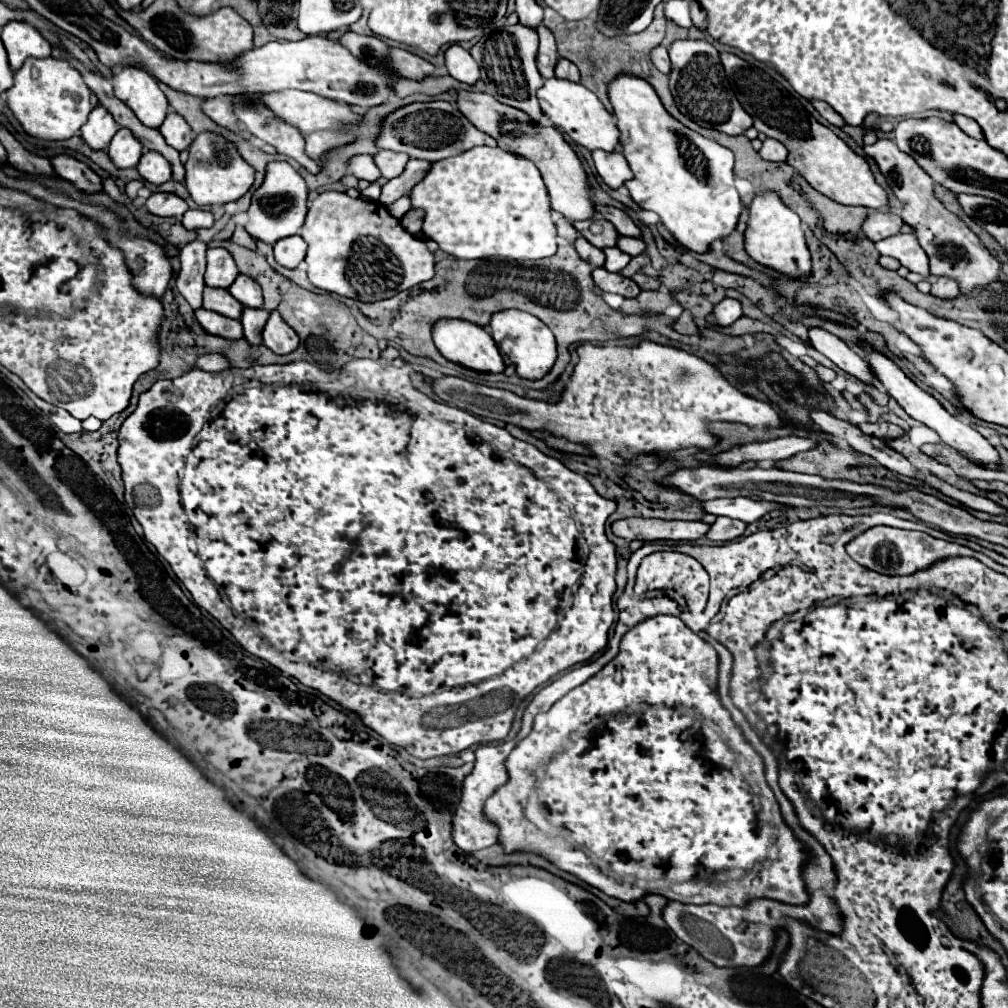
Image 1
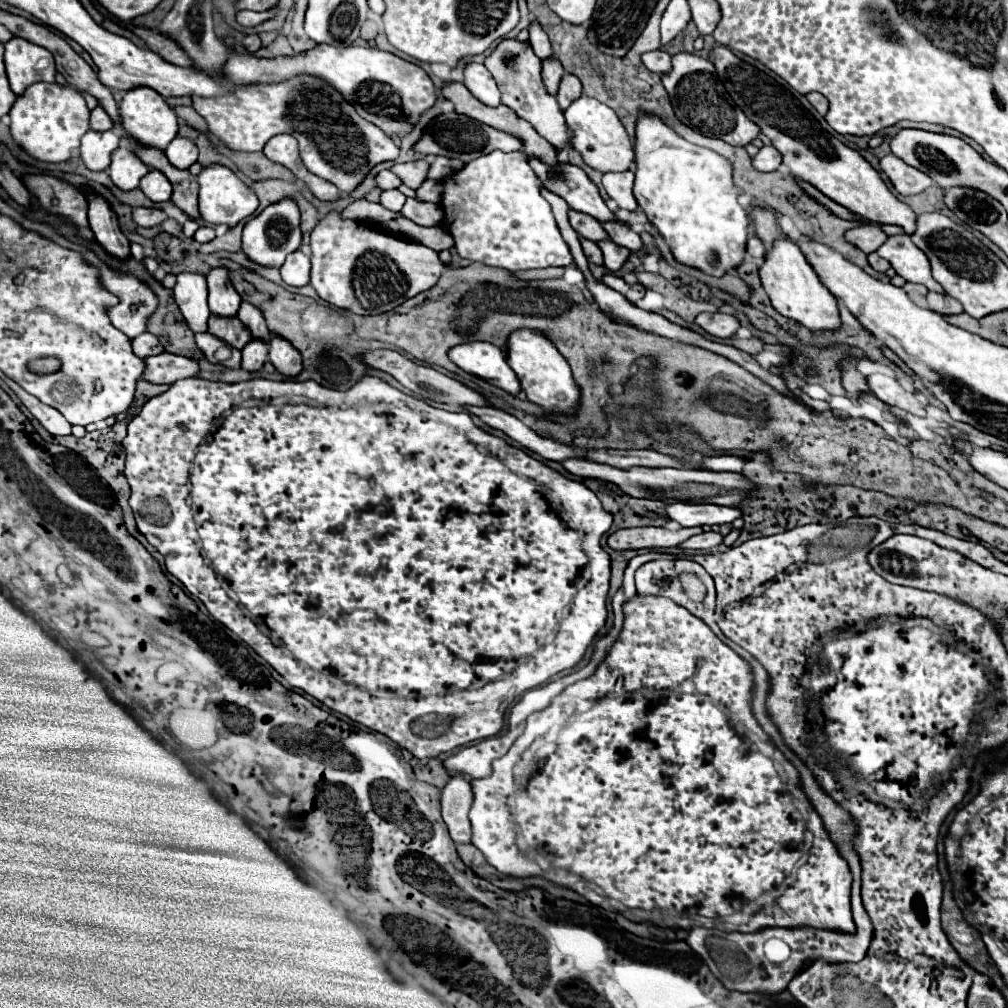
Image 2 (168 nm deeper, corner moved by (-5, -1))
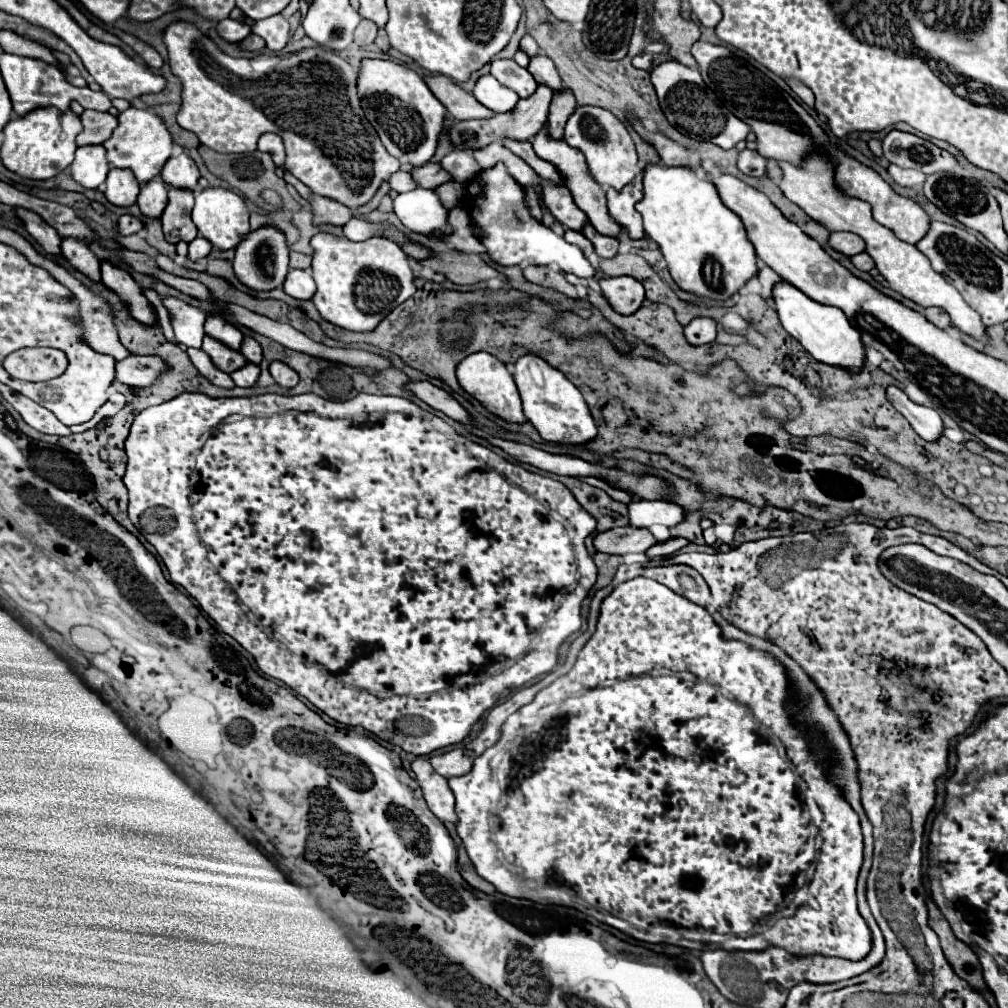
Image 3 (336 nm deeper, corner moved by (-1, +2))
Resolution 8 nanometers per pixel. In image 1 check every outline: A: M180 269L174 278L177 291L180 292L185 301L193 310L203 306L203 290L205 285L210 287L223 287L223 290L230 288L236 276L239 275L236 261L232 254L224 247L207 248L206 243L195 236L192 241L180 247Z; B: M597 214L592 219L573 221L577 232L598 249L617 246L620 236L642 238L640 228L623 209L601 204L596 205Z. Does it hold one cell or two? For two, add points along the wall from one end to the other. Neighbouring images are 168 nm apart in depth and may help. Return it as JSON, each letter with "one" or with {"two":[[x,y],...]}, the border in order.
{"A":{"two":[[207,248],[205,253],[206,265],[203,274],[205,284]]},"B":{"two":[[597,214],[603,216],[621,235]]}}

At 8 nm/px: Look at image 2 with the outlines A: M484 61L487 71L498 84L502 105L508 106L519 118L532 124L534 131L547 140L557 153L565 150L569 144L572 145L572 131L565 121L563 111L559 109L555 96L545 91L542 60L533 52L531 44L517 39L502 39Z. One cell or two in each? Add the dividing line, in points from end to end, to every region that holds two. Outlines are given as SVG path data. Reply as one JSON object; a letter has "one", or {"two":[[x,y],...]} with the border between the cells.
{"A":"one"}

